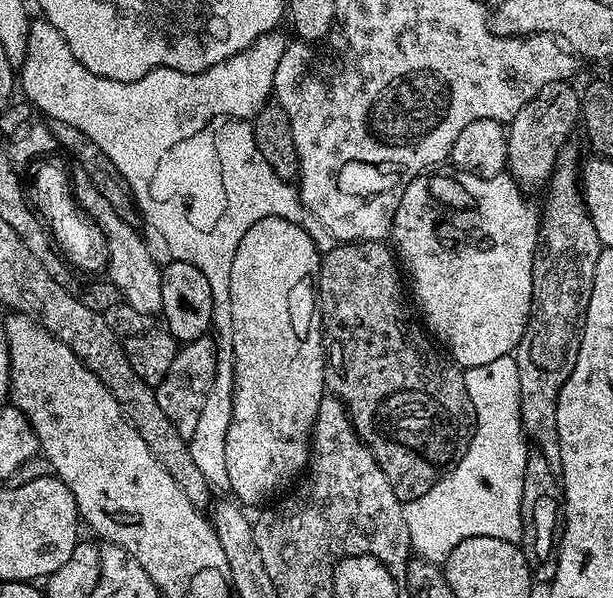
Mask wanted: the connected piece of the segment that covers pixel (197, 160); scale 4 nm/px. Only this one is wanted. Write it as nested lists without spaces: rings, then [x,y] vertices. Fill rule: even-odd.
[[[35,20],[30,23],[27,54],[17,70],[17,82],[21,87],[21,94],[27,97],[24,99],[34,106],[40,115],[57,122],[69,124],[73,128],[77,128],[77,132],[85,132],[85,136],[89,136],[89,140],[93,140],[93,144],[97,144],[97,148],[101,148],[101,152],[105,152],[105,156],[109,156],[109,160],[113,160],[113,164],[117,164],[121,176],[125,176],[125,180],[129,180],[129,188],[133,192],[135,203],[139,205],[142,221],[144,223],[148,222],[159,233],[160,240],[167,245],[167,250],[171,253],[170,257],[177,262],[193,264],[193,268],[198,268],[205,275],[205,280],[209,280],[209,288],[213,291],[213,326],[216,331],[219,329],[219,334],[217,333],[218,341],[223,344],[230,343],[229,272],[233,269],[233,255],[237,252],[237,244],[241,244],[241,236],[245,236],[245,232],[249,232],[249,228],[253,228],[253,224],[257,224],[257,220],[265,220],[266,218],[284,218],[290,222],[300,224],[307,224],[307,222],[312,221],[311,214],[299,198],[298,189],[290,181],[278,178],[275,175],[273,168],[269,168],[269,164],[265,164],[265,156],[261,156],[261,152],[255,143],[253,123],[259,117],[259,109],[268,105],[269,99],[272,97],[275,88],[275,77],[277,76],[277,64],[281,64],[281,56],[285,52],[288,39],[286,37],[282,38],[278,29],[269,31],[265,36],[258,38],[249,48],[245,48],[237,56],[223,62],[227,66],[227,82],[205,82],[207,86],[203,84],[201,88],[195,88],[195,92],[183,94],[183,92],[175,92],[175,88],[185,88],[187,84],[185,82],[173,82],[173,71],[175,70],[164,66],[141,76],[141,80],[133,80],[132,82],[118,82],[108,78],[98,78],[96,74],[89,72],[89,68],[82,66],[73,56],[65,36],[61,36],[61,32],[57,32],[57,28],[53,28],[53,24],[49,24],[46,20],[38,21]]]

